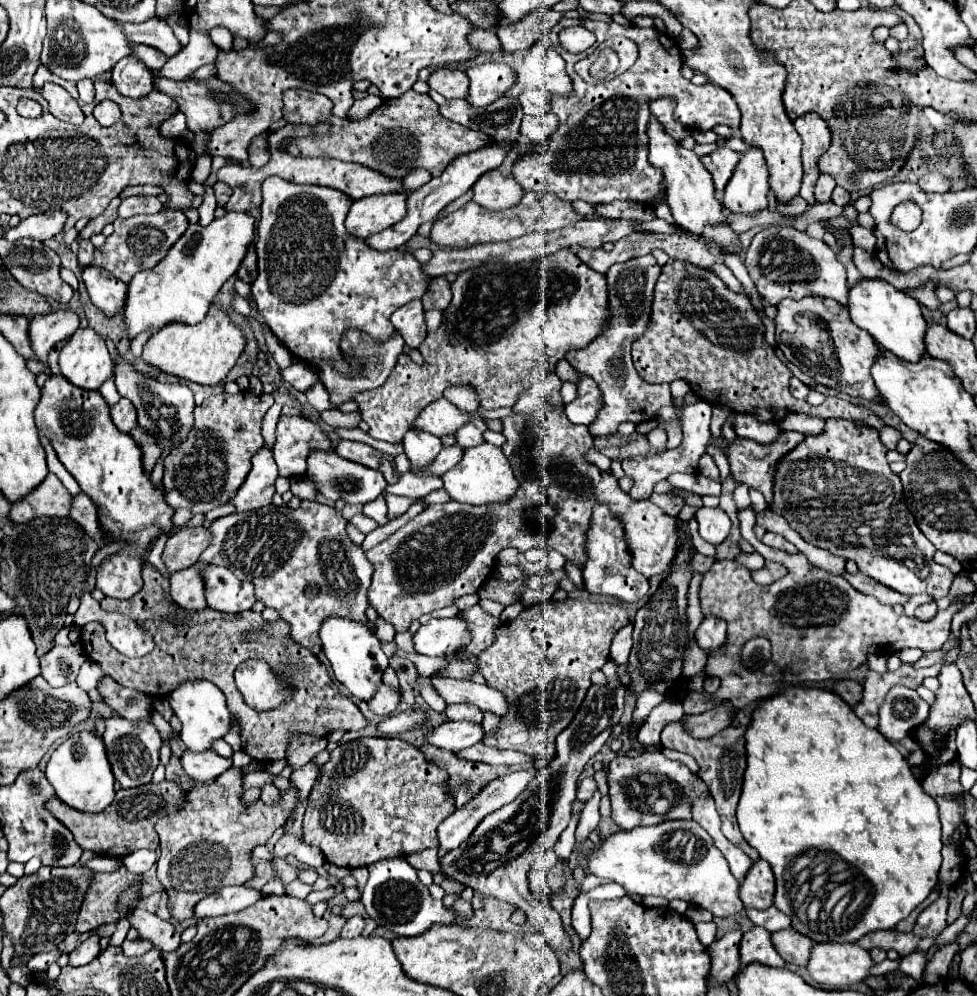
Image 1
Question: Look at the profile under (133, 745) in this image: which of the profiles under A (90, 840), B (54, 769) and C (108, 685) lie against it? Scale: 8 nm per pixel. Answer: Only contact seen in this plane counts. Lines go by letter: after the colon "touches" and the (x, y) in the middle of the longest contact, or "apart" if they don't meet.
A: touches (136, 786)
B: touches (107, 758)
C: touches (132, 719)

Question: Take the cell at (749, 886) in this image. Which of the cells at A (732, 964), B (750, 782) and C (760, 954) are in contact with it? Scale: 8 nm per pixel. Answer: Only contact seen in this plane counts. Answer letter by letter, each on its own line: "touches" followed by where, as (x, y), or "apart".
A: apart
B: touches (774, 878)
C: apart

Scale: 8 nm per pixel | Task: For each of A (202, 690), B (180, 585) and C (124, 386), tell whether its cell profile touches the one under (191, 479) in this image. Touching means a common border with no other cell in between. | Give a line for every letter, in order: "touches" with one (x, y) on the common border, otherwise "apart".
A: apart
B: apart
C: touches (187, 436)

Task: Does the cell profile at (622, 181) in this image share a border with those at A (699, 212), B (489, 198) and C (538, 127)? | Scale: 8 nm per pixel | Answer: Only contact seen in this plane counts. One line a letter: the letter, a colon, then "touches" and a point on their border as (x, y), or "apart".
A: touches (648, 153)
B: touches (517, 182)
C: touches (551, 134)

